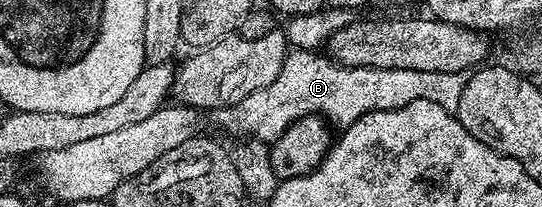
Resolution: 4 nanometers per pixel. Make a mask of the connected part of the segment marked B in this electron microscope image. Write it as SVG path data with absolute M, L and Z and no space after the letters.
M290 50L283 61L283 69L279 69L279 77L271 81L263 89L251 93L251 97L243 97L233 107L223 107L216 112L217 123L226 127L236 137L256 137L259 140L272 141L281 136L287 128L304 115L319 115L330 124L348 125L360 115L383 109L395 109L407 105L411 101L431 101L443 109L456 112L459 97L463 97L463 85L466 76L462 72L423 73L419 69L379 69L378 67L344 67L342 63L334 63L328 54L317 51Z

